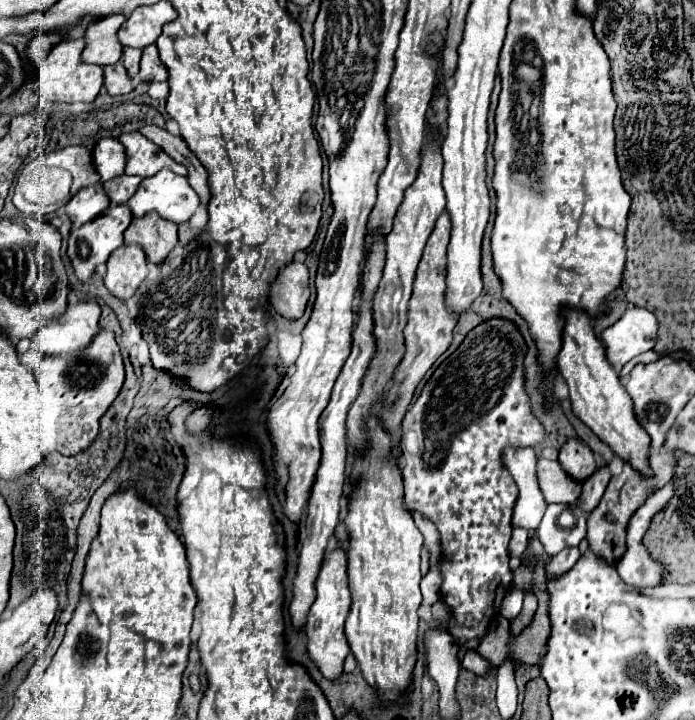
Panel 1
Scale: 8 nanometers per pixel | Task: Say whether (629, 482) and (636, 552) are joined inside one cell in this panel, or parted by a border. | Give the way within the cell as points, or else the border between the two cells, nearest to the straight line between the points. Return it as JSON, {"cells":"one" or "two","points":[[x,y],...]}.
{"cells":"two","points":[[615,567],[627,550],[627,527],[634,512],[654,492],[661,490],[662,486],[665,486],[674,478]]}

